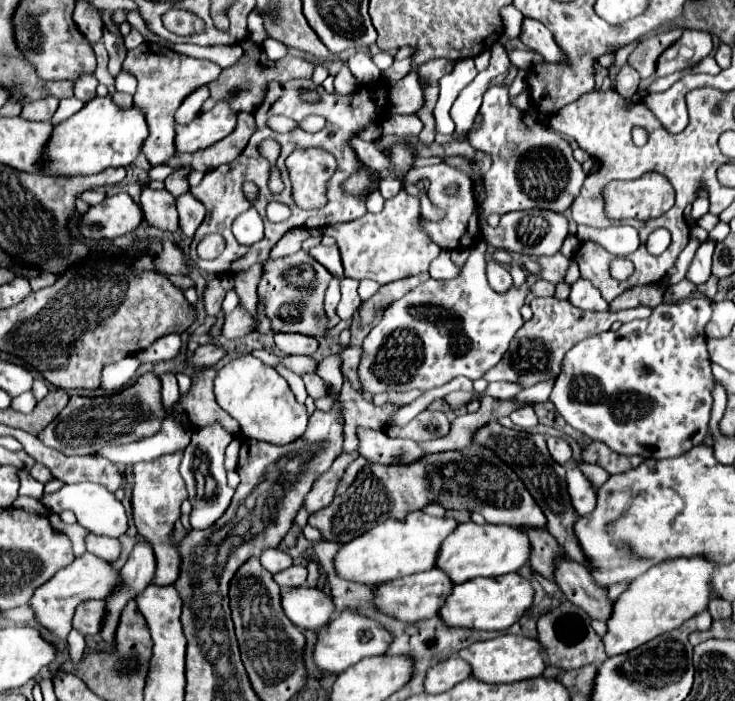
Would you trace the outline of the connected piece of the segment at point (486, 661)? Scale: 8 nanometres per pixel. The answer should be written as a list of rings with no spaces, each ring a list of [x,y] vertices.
[[[503,634],[493,640],[485,640],[485,642],[475,642],[469,648],[463,648],[459,656],[469,662],[473,678],[479,678],[491,684],[507,684],[507,682],[537,678],[541,676],[545,668],[541,644],[537,640],[531,640],[525,636],[513,636],[513,634]]]

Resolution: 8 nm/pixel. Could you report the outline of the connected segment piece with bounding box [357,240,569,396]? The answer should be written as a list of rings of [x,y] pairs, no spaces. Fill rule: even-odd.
[[[481,240],[475,242],[457,278],[429,278],[383,312],[363,342],[361,362],[357,366],[363,392],[373,396],[381,392],[425,392],[435,386],[443,386],[457,376],[465,376],[469,380],[481,378],[501,360],[511,338],[519,326],[523,326],[519,308],[525,304],[531,286],[539,280],[559,284],[569,266],[569,260],[561,252],[555,252],[555,256],[539,256],[539,270],[525,272],[527,278],[521,286],[511,286],[501,294],[487,282],[486,254],[487,244]]]

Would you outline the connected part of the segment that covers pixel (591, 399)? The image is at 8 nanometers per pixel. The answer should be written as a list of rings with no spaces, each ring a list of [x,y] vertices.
[[[689,298],[687,302],[661,304],[645,320],[633,320],[617,332],[609,330],[575,344],[563,358],[561,374],[551,390],[551,402],[567,424],[619,454],[639,454],[659,460],[685,454],[703,442],[713,404],[713,374],[705,348],[705,324],[709,318],[711,300]]]

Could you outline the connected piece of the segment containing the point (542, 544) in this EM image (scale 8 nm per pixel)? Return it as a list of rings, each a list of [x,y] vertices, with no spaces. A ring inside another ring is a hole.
[[[519,528],[527,532],[531,540],[531,560],[529,566],[537,570],[541,576],[553,580],[553,558],[559,554],[557,540],[547,532],[547,528]]]

